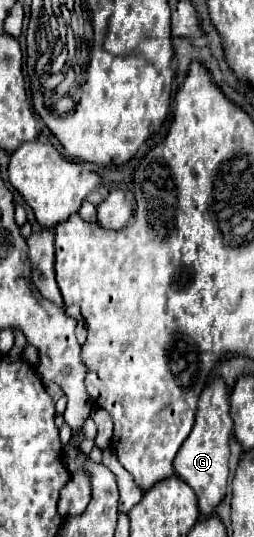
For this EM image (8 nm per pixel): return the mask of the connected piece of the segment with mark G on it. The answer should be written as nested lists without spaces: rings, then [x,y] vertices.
[[[214,379],[210,385],[206,385],[206,389],[200,395],[196,423],[174,459],[176,473],[194,489],[198,497],[198,509],[202,517],[210,517],[226,495],[228,473],[230,473],[228,469],[230,437],[232,437],[232,417],[228,407],[228,389],[222,379]]]

